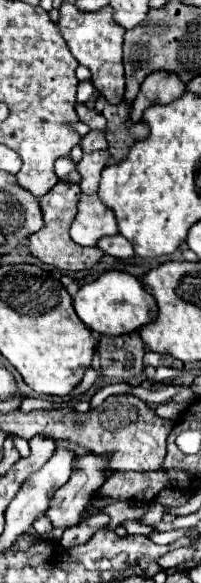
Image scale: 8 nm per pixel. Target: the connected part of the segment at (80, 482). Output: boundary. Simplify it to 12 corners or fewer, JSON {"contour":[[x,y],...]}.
{"contour":[[86,454],[80,472],[54,494],[46,516],[54,528],[76,526],[106,480],[106,458]]}

